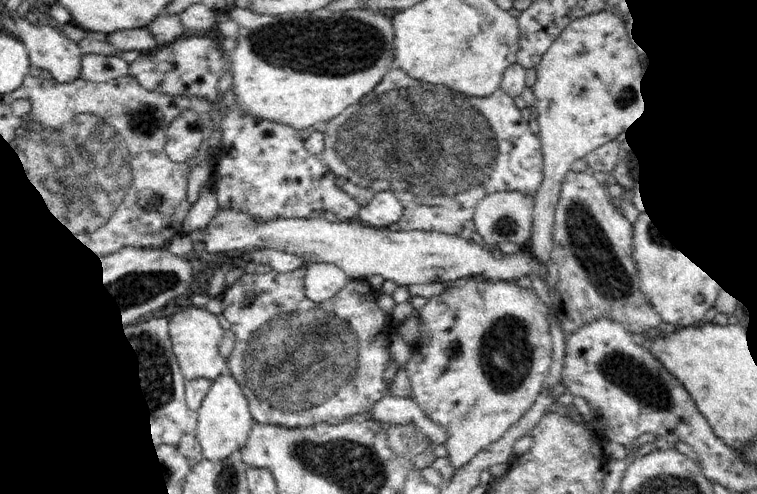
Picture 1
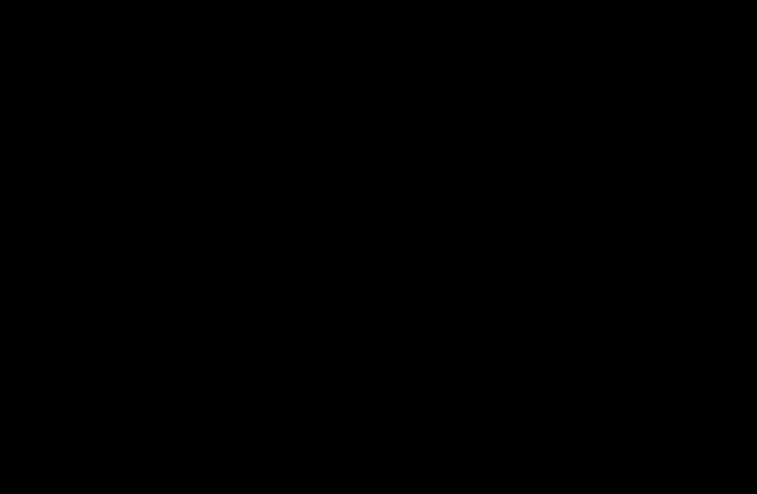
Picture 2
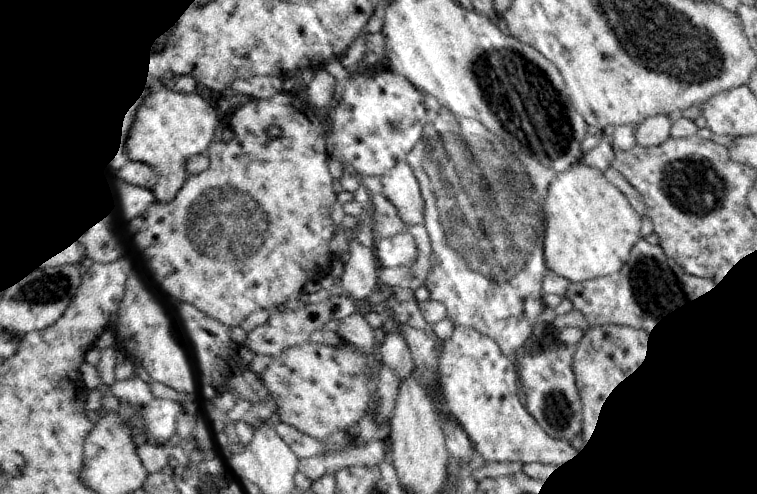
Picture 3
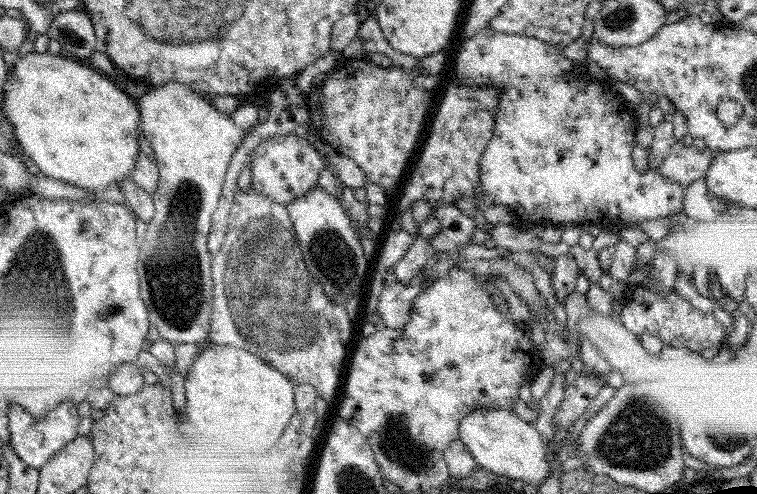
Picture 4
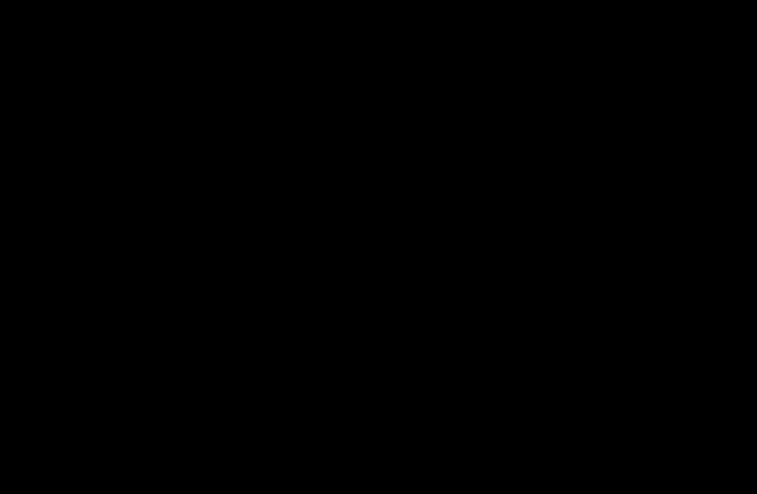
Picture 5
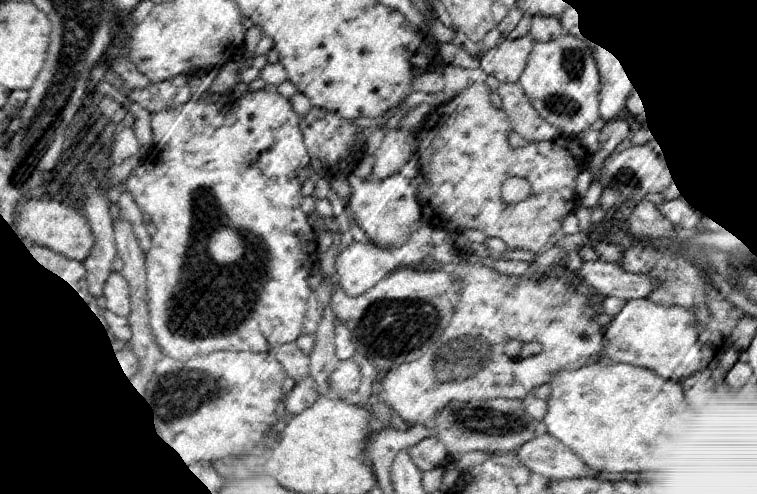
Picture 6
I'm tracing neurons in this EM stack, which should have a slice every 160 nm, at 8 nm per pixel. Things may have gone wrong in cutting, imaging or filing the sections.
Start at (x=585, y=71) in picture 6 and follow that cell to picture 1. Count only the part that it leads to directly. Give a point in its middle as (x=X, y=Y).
(x=195, y=332)

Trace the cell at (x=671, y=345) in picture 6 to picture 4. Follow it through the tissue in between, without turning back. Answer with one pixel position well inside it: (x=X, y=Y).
(x=192, y=142)

